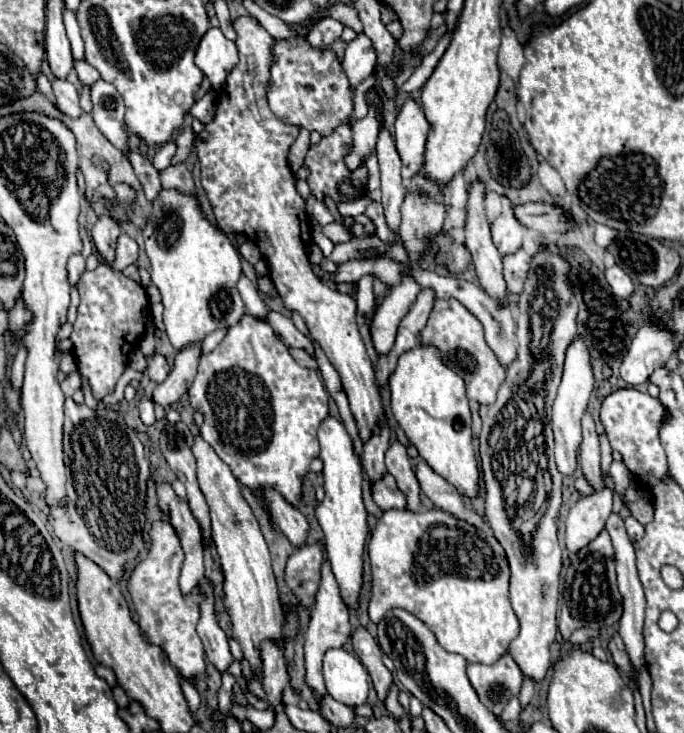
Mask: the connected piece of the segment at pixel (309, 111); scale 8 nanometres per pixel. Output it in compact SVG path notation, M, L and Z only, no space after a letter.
M293 34L289 38L277 38L273 44L271 80L267 88L267 100L273 114L297 128L319 132L329 136L337 126L353 122L353 98L355 88L349 84L341 68L339 56L329 48L313 48L305 36Z

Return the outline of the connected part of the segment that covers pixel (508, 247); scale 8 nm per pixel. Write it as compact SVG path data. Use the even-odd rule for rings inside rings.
M501 196L501 202L503 202L503 212L491 224L491 236L493 236L493 244L497 246L501 256L507 256L507 254L515 254L521 248L521 242L523 242L527 228L523 228L515 220L511 202L505 196Z

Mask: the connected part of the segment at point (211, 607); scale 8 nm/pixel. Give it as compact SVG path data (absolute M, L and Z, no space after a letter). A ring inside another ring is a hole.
M203 578L201 582L203 588L203 604L201 604L201 620L197 624L197 634L205 644L205 656L207 660L223 674L231 664L233 664L233 656L229 652L229 644L227 644L227 636L219 626L219 620L215 616L215 594L213 594L213 586L211 580Z

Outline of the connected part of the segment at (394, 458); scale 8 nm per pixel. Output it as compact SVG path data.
M393 440L391 446L387 448L387 452L385 452L385 466L387 466L387 472L397 480L399 490L405 492L407 502L409 502L407 508L413 510L413 512L419 510L419 506L421 506L419 482L415 478L411 460L407 456L407 448L399 440Z

